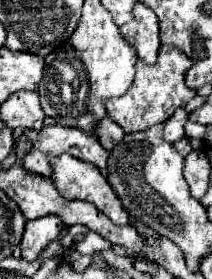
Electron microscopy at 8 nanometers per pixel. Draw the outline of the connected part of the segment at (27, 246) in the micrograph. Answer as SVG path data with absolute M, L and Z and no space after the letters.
M45 215L43 219L27 221L23 241L21 241L21 255L25 261L35 261L37 255L59 237L63 229L63 221L57 215Z

